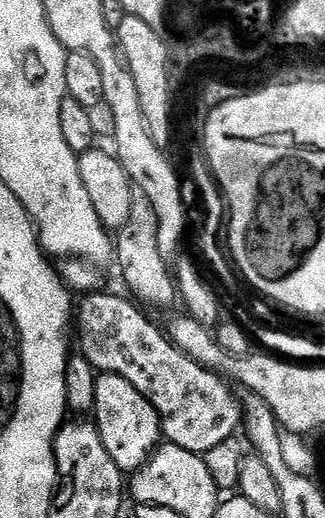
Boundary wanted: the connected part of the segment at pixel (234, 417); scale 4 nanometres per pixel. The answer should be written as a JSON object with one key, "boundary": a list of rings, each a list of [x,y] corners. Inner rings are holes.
{"boundary":[[[89,293],[84,296],[85,299],[76,304],[75,307],[75,343],[79,346],[79,354],[82,355],[89,364],[93,366],[98,372],[108,373],[111,375],[118,375],[123,377],[127,381],[131,381],[131,385],[135,385],[135,389],[139,389],[139,393],[143,393],[143,397],[147,397],[147,401],[151,401],[151,405],[160,413],[161,415],[161,434],[166,440],[175,445],[179,445],[183,449],[187,449],[191,453],[200,455],[204,457],[207,452],[211,449],[215,449],[215,445],[223,445],[223,441],[234,438],[242,430],[243,427],[243,412],[241,410],[241,405],[238,396],[235,394],[233,396],[234,388],[230,386],[228,382],[222,376],[218,375],[215,371],[209,371],[203,365],[199,365],[195,360],[191,358],[190,355],[185,354],[185,352],[180,351],[174,343],[169,340],[168,334],[164,330],[161,331],[144,315],[142,308],[138,306],[132,298],[126,297],[124,299],[121,295],[105,295],[106,293]]]}

